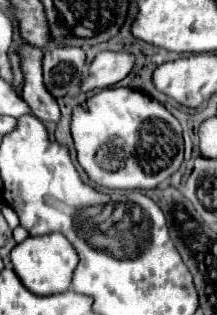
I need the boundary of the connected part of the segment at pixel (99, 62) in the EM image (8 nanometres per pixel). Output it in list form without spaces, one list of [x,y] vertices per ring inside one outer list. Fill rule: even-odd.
[[[101,52],[89,66],[87,78],[81,82],[81,92],[101,90],[123,80],[133,68],[133,56],[127,52]]]

